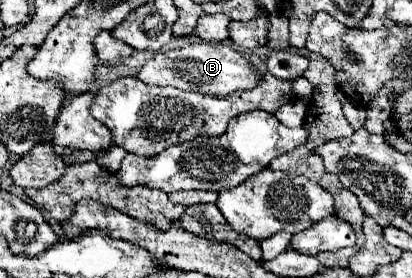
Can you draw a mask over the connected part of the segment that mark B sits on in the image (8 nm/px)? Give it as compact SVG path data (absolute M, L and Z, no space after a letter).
M198 41L182 49L158 53L156 57L148 59L138 73L138 79L142 79L148 85L160 85L160 87L172 85L184 91L198 91L210 95L230 95L238 89L252 89L258 83L258 77L260 71L250 61L246 61L238 51L234 51L224 43L208 43L208 41Z

